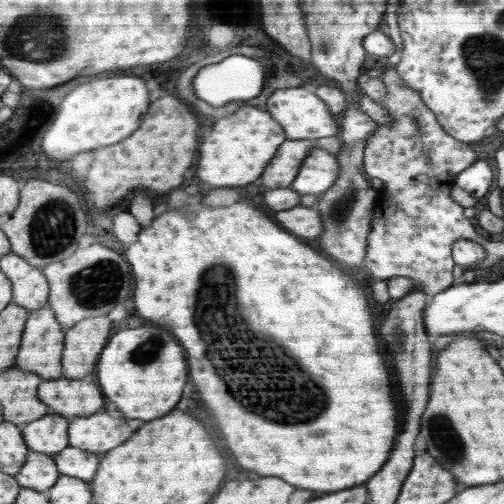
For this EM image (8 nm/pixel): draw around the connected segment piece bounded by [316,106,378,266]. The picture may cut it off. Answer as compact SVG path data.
M358 106L344 111L339 122L341 126L339 136L343 146L336 159L340 165L340 177L328 191L322 193L317 202L316 209L320 211L324 232L316 238L316 242L326 254L332 254L340 266L360 266L366 257L366 240L372 227L374 203L378 197L377 190L360 173L363 169L367 139L373 134L377 124Z

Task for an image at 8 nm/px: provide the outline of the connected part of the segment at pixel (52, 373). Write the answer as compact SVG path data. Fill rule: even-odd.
M52 307L33 310L24 328L23 344L16 358L16 366L24 371L38 373L44 381L62 378L64 344L64 328Z

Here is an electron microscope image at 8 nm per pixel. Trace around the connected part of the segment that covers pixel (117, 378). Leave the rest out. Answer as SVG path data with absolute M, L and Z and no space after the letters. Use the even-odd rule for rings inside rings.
M156 326L118 331L102 352L96 371L100 388L105 394L108 392L108 400L116 404L126 419L140 418L146 422L168 414L182 398L188 380L184 348L172 340L168 330Z

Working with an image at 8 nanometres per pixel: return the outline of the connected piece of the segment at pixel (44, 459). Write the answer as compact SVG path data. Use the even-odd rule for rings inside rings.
M30 450L27 462L24 463L24 466L20 468L20 471L14 477L21 488L46 491L56 483L60 475L53 455Z

